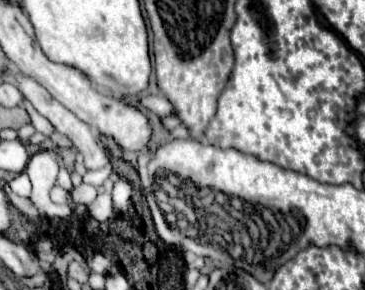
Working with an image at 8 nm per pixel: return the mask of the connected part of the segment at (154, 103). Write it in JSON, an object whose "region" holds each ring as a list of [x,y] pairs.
{"region":[[[143,95],[139,99],[139,107],[143,111],[149,111],[149,113],[155,113],[159,117],[163,115],[173,115],[173,107],[167,99],[163,99],[161,95]]]}

